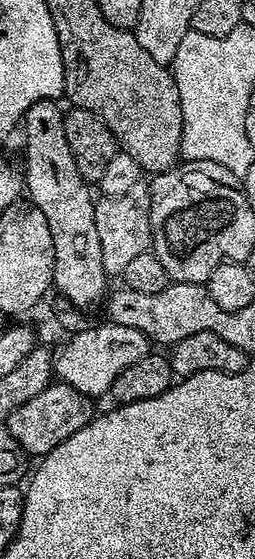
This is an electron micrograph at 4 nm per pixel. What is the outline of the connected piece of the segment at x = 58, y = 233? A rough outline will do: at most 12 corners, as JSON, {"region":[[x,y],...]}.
{"region":[[33,103],[25,193],[53,235],[54,288],[87,311],[109,292],[92,186],[64,110]]}

